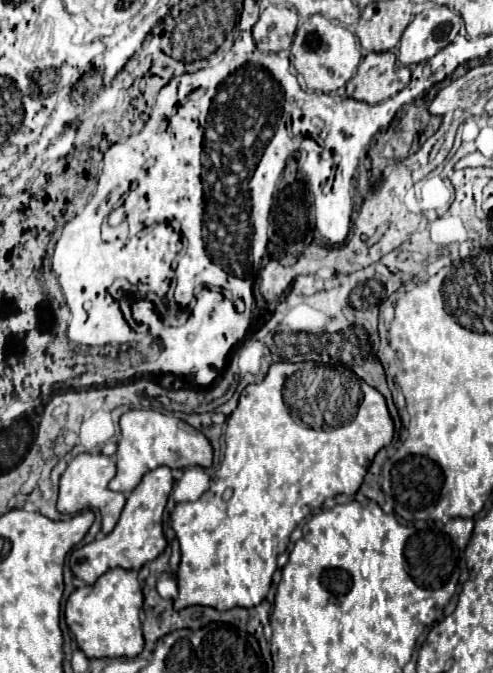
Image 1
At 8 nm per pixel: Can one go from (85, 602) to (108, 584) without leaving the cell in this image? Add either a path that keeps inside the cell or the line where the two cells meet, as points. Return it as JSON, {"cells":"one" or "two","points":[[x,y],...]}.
{"cells":"one","points":[[99,598]]}

